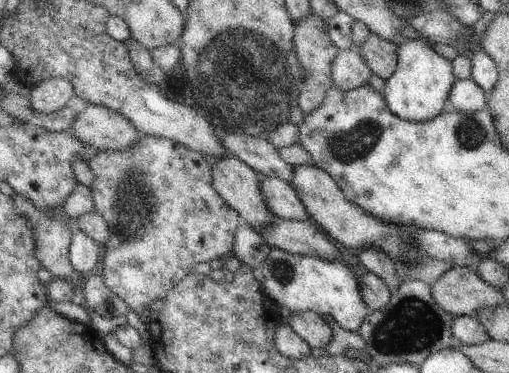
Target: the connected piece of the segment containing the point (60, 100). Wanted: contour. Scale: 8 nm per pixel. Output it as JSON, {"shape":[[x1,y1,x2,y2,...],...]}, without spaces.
{"shape":[[49,79,31,88,30,105,34,111,48,115,63,110,74,98,74,88,67,79]]}

